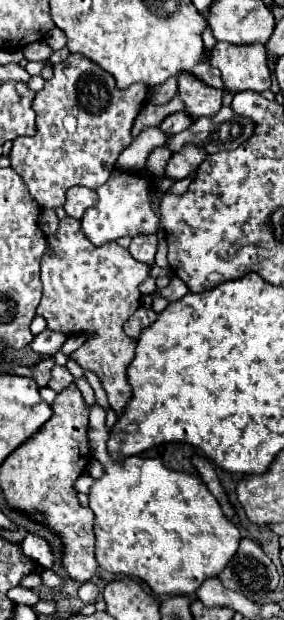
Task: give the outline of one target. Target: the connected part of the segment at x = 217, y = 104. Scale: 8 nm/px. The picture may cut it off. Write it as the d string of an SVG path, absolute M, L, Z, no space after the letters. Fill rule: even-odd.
M181 72L177 80L179 80L179 96L191 118L213 116L221 110L221 98L223 98L221 90L203 84L201 80L189 76L187 72Z

